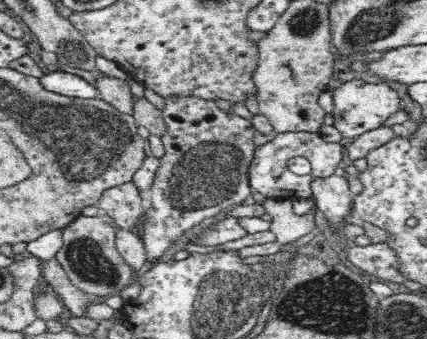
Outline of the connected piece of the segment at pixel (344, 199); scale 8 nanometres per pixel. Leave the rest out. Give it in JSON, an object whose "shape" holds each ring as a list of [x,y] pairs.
{"shape":[[[339,176],[313,178],[311,184],[312,200],[316,208],[325,213],[329,223],[341,224],[343,217],[351,215],[350,202],[354,201],[349,182]]]}

